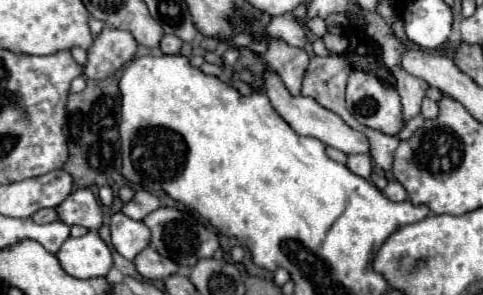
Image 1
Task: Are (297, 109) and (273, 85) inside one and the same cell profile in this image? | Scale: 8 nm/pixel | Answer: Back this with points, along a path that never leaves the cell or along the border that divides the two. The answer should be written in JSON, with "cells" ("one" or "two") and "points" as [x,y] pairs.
{"cells":"one","points":[[285,99]]}

